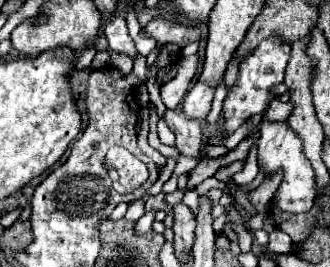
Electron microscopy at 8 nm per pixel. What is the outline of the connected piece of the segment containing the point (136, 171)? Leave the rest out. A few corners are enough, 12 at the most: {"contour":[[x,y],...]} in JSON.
{"contour":[[121,146],[105,156],[105,168],[119,178],[113,188],[121,194],[141,186],[147,166]]}

